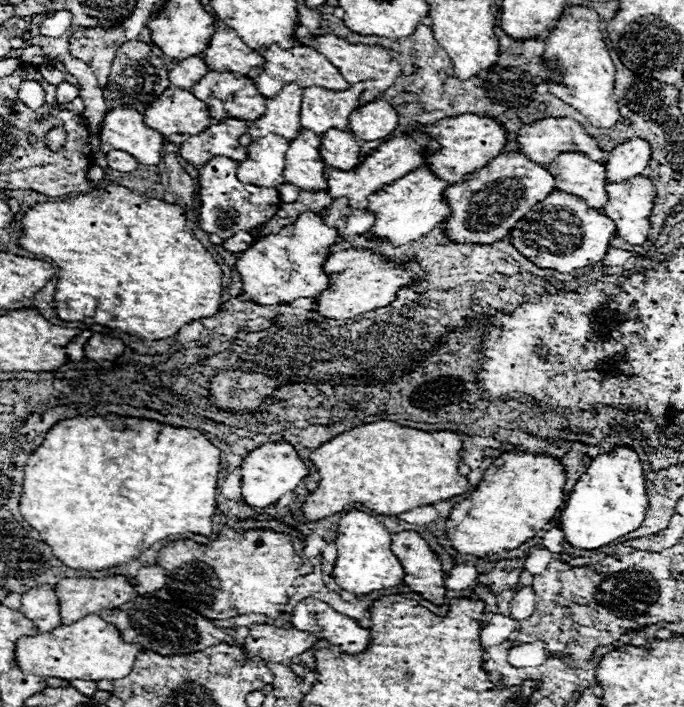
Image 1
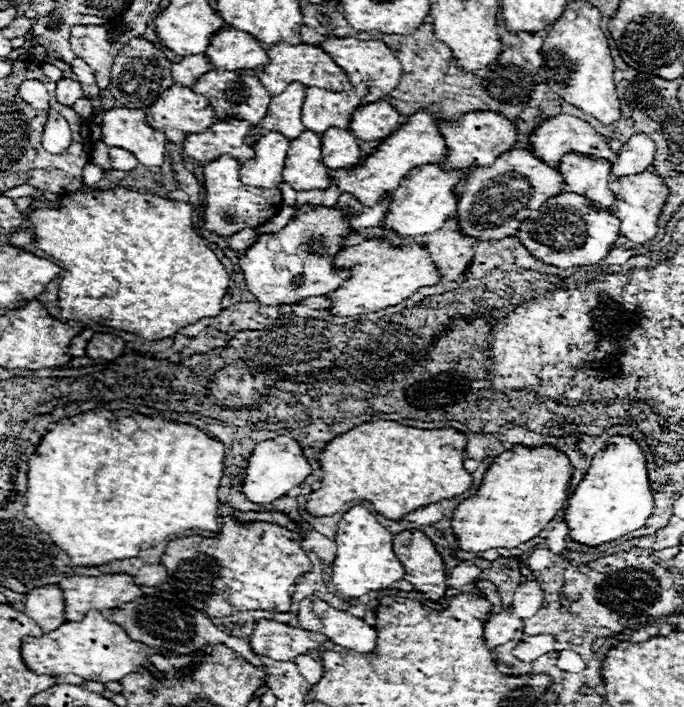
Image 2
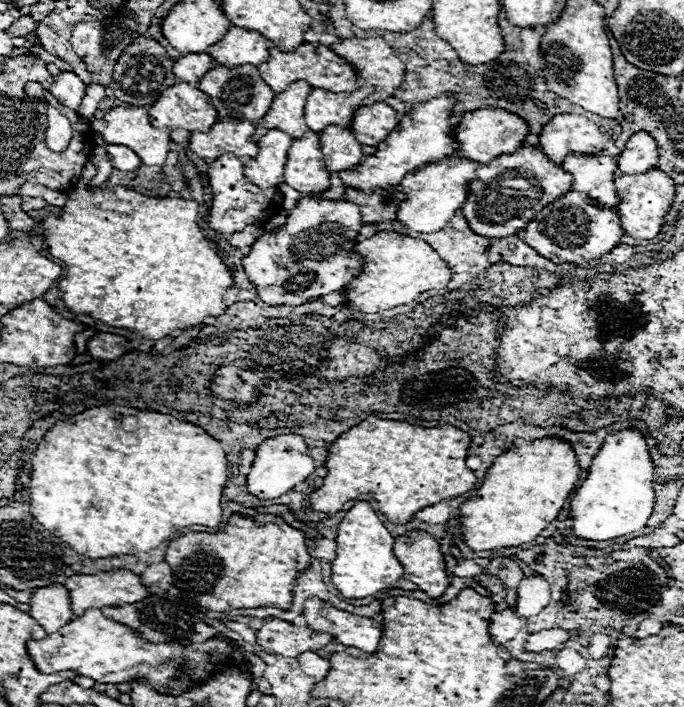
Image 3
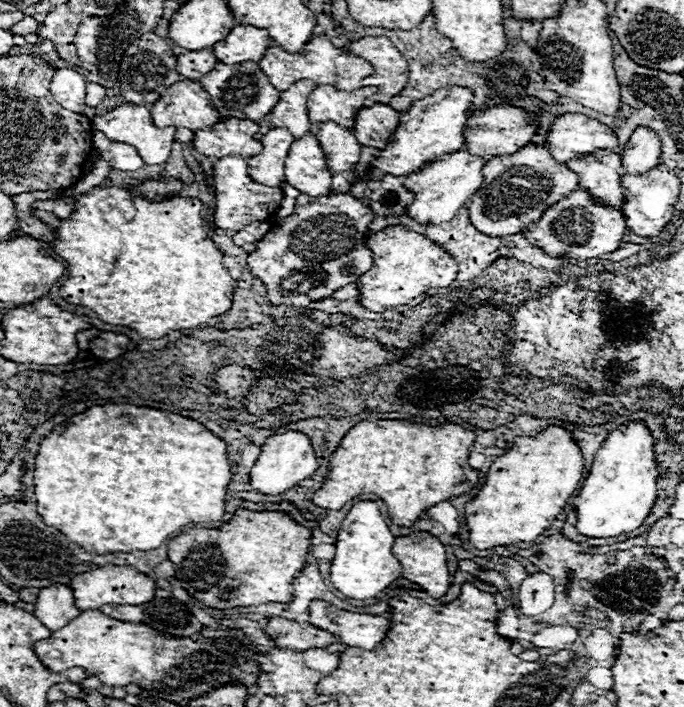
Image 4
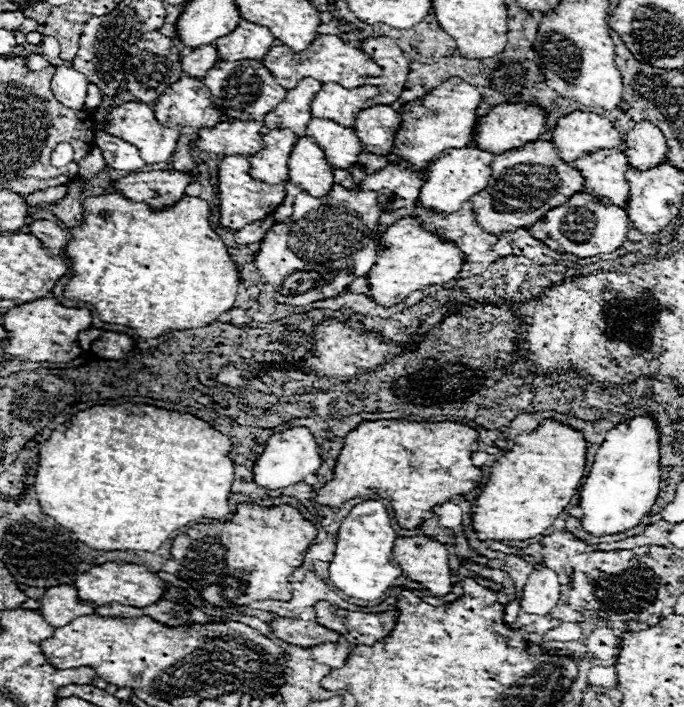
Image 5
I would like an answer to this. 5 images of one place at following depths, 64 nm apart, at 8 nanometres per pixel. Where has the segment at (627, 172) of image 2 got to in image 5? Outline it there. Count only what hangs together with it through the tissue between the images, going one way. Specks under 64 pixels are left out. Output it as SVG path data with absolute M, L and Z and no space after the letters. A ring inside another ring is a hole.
M640 122L628 132L624 154L634 170L648 170L664 162L666 138L652 122Z

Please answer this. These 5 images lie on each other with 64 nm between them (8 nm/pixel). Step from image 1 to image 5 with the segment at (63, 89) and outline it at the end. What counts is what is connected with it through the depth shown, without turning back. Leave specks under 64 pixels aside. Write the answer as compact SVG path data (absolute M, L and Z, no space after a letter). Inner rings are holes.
M58 66L56 74L52 78L52 92L54 92L56 100L60 100L60 104L64 104L68 108L86 110L84 98L86 98L88 84L90 82L82 76L82 72L68 68L68 66Z

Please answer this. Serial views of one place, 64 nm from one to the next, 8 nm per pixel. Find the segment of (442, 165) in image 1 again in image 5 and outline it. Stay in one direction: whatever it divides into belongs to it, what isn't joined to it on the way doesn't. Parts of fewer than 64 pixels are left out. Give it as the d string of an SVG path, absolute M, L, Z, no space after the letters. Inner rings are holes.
M496 104L476 126L474 146L486 152L504 154L508 150L514 150L528 142L538 140L538 136L544 132L546 132L546 116L542 108L536 108L534 104Z

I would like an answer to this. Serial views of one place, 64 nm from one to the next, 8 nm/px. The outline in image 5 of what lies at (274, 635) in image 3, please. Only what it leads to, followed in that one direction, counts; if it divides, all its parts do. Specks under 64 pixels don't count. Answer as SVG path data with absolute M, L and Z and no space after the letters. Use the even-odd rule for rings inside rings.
M274 618L270 622L272 632L286 640L288 644L298 644L304 648L326 644L326 642L344 642L344 638L328 628L322 628L316 620L300 620L300 618Z

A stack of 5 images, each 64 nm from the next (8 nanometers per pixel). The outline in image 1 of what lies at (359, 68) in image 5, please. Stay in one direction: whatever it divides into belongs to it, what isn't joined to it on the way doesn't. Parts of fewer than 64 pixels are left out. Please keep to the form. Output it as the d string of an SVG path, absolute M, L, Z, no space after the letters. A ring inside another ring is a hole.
M270 46L264 52L264 58L266 58L264 68L260 68L260 70L254 68L252 72L248 72L248 76L256 82L256 86L260 88L260 92L266 98L278 96L278 92L286 84L290 84L290 82L300 84L300 88L308 88L308 86L320 86L320 88L328 88L328 90L344 90L344 88L350 88L350 84L344 80L344 76L340 74L340 70L328 58L324 58L324 54L316 52L314 48L294 46L294 48L282 50L280 46Z

